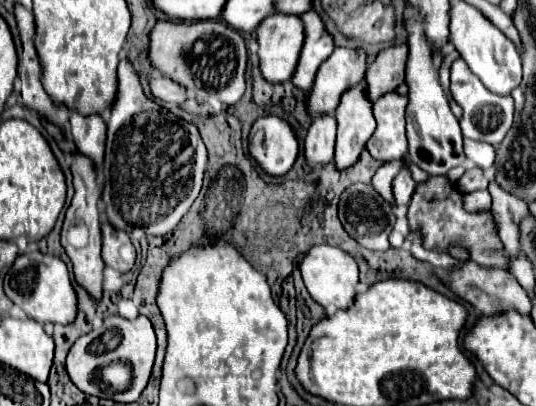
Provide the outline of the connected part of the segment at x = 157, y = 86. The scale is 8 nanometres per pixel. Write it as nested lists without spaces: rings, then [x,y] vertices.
[[[153,72],[151,76],[151,92],[155,98],[163,102],[173,102],[173,104],[183,104],[187,100],[187,92],[181,84],[175,84],[173,80],[167,80],[167,76]]]

